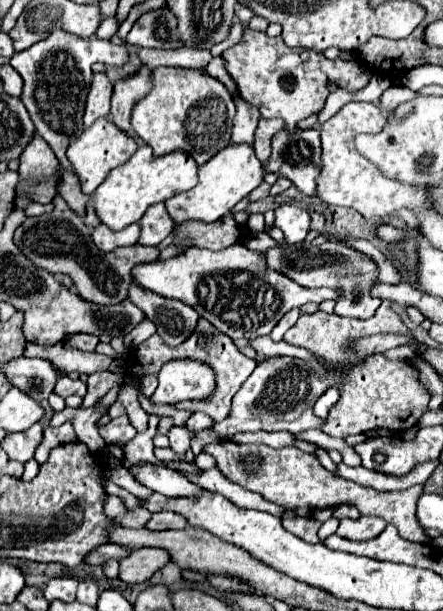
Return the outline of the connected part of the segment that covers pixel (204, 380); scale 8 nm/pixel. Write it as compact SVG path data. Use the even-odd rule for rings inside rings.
M190 359L168 361L158 377L158 389L150 397L152 405L176 403L194 397L206 397L214 391L214 373L208 365Z

